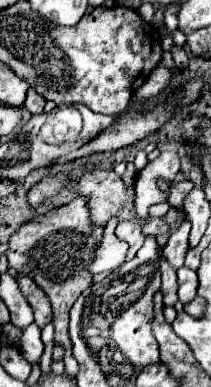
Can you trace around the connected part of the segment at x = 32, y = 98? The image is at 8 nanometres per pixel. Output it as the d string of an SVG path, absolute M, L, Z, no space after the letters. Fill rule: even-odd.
M30 88L28 94L26 94L26 102L24 102L24 106L28 108L28 112L30 112L30 114L42 114L42 112L44 112L44 104L46 104L46 100L40 98L40 94L36 94L36 92Z

